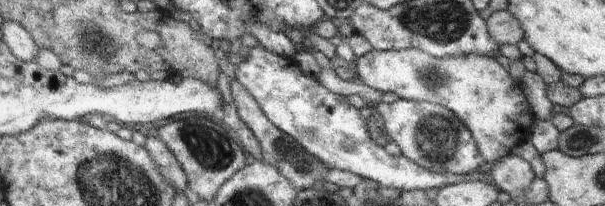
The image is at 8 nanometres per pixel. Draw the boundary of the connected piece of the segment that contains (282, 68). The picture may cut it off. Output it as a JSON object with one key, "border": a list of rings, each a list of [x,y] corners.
{"border":[[[250,48],[249,58],[237,64],[235,76],[243,88],[261,106],[265,116],[303,147],[305,154],[319,161],[325,169],[339,169],[359,178],[377,182],[379,186],[407,190],[435,190],[458,182],[483,180],[492,184],[487,172],[469,174],[437,174],[415,165],[403,154],[389,154],[372,140],[361,110],[353,106],[348,97],[333,94],[321,85],[317,76],[304,74],[294,57],[284,57],[264,48]]]}

